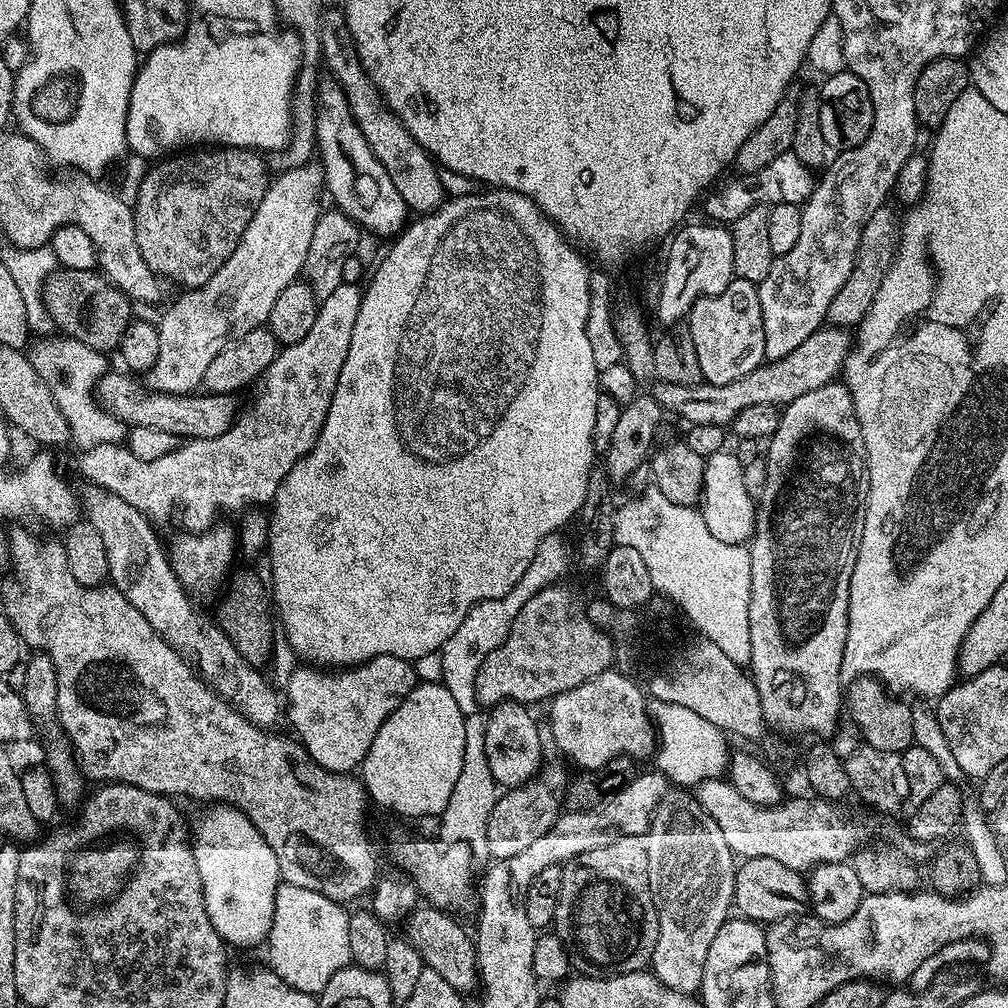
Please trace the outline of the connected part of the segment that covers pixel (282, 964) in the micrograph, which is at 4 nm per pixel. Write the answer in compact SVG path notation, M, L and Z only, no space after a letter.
M281 882L276 888L274 918L266 941L271 972L276 974L286 987L311 994L320 993L326 986L326 982L330 982L330 978L338 974L338 970L352 964L347 934L349 915L349 909L345 905L338 904L322 894L314 894L314 890L302 890L300 886L290 886Z

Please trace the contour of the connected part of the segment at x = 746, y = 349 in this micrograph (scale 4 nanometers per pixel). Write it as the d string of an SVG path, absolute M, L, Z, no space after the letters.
M732 279L722 294L704 296L694 302L686 327L698 354L700 378L706 384L734 382L765 363L766 330L762 326L762 302L757 285Z

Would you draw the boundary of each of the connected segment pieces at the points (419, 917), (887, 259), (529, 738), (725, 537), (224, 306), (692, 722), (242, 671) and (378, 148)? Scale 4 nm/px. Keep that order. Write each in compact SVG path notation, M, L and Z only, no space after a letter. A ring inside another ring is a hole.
M420 906L409 913L406 919L408 933L406 939L418 950L425 968L434 970L434 974L442 974L454 991L461 994L475 993L480 983L480 973L476 967L476 946L473 937L459 924L459 919L444 913L438 908Z
M891 206L874 210L862 230L860 245L856 251L854 270L850 270L850 278L842 285L842 290L834 294L834 302L830 302L827 323L845 330L859 326L866 318L870 306L874 302L874 294L878 294L878 286L882 286L882 278L886 278L886 270L892 265L896 256L898 243L898 212Z
M507 700L506 702L502 702L501 704L497 704L495 708L491 709L487 713L488 721L484 724L484 760L486 763L488 763L488 768L486 768L487 775L491 776L492 779L496 782L497 785L501 789L504 790L511 790L514 788L520 787L521 784L527 784L529 781L533 779L541 771L542 763L540 764L540 755L543 754L544 748L542 745L540 745L540 732L542 736L542 728L540 725L540 728L538 725L536 725L536 720L534 717L531 716L529 709L525 707L525 705L522 704L516 704L512 700Z
M721 450L704 462L704 489L700 491L698 511L706 522L706 530L718 542L744 544L751 541L756 531L757 501L746 490L744 467L739 464L735 451Z
M309 162L307 164L299 164L297 168L285 167L284 173L280 177L273 179L267 190L264 192L262 202L257 208L253 208L252 217L246 226L246 230L242 234L240 244L230 254L230 258L226 258L226 262L222 262L222 266L218 266L216 273L206 281L201 288L193 288L185 291L172 306L172 309L165 314L161 320L158 320L158 362L154 362L154 366L146 373L148 380L147 387L153 392L169 392L175 396L192 394L197 391L204 383L204 375L206 374L206 366L210 366L210 362L214 362L214 358L218 358L218 354L230 342L234 342L238 338L242 338L242 334L250 334L250 330L267 325L270 310L274 310L274 302L278 302L278 294L282 294L282 290L286 290L286 286L297 283L301 279L304 263L306 262L306 250L310 250L310 237L314 235L314 226L318 222L322 205L320 205L320 192L325 191L324 186L324 169L319 163Z
M694 710L676 712L676 716L654 716L658 733L658 747L654 753L655 767L668 777L673 785L688 783L695 786L702 780L719 780L725 775L730 759L729 741L706 718ZM725 740L725 741L724 741Z
M95 486L87 490L89 492L82 496L82 512L88 515L85 516L87 523L98 530L102 546L106 546L108 580L123 594L126 602L154 626L158 635L203 677L215 695L231 704L253 727L275 729L272 727L282 720L281 697L279 700L275 690L260 677L261 673L234 650L230 638L226 638L215 623L202 620L196 614L189 593L173 573L165 545L160 545L152 522L116 494Z
M339 7L323 13L320 18L320 52L324 55L324 64L332 71L331 79L343 88L352 116L358 124L358 130L366 138L374 158L382 164L382 170L390 174L390 182L394 182L398 194L402 194L402 202L416 214L427 214L440 207L446 199L444 184L440 181L441 169L435 160L428 155L421 144L406 130L394 113L388 111L388 105L380 96L380 92L370 82L366 70L356 53L356 43L348 29L348 23Z

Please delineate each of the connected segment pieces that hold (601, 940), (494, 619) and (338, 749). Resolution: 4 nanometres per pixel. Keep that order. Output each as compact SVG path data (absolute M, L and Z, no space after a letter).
M623 836L613 844L602 846L598 850L590 850L586 854L578 854L578 858L565 860L560 868L560 897L558 910L552 919L554 935L564 943L571 957L570 964L581 976L622 976L631 972L643 972L651 965L654 946L658 942L658 914L654 906L654 898L650 890L650 862L646 858L646 846L639 836Z
M553 534L542 538L542 542L538 542L538 551L530 561L530 566L526 566L526 574L518 578L518 586L514 586L514 590L510 590L510 594L502 598L487 600L471 608L466 618L462 618L462 626L458 626L454 634L450 634L450 638L440 649L438 659L442 662L442 683L450 690L450 695L458 704L458 710L462 710L465 714L477 711L478 670L482 662L486 662L489 654L508 637L508 632L512 629L512 619L517 616L518 610L522 610L522 606L526 606L526 602L530 602L530 598L534 598L534 594L541 592L547 584L565 579L564 571L568 568L568 544L562 537L563 535Z
M379 656L373 660L368 660L365 664L358 664L355 668L347 670L328 671L321 670L316 666L300 666L304 668L296 668L288 676L288 700L286 696L286 720L292 723L292 728L296 731L295 739L302 745L309 760L313 760L320 768L327 769L328 772L335 772L337 774L348 774L353 770L351 768L359 769L364 763L366 754L370 750L370 742L374 742L374 734L378 734L378 730L382 726L382 722L386 722L386 718L390 718L390 714L394 714L394 710L398 710L398 706L402 706L402 702L407 698L412 689L416 687L418 679L413 670L413 665L402 658L394 658L393 656Z

